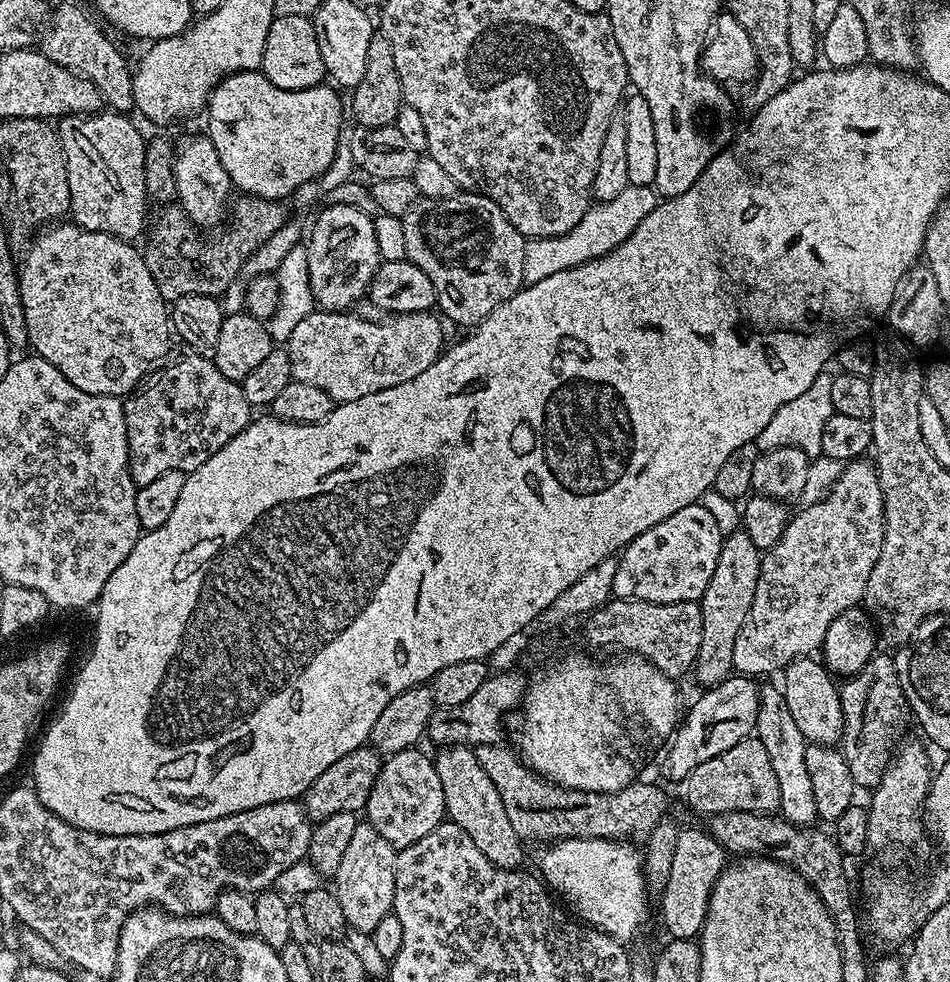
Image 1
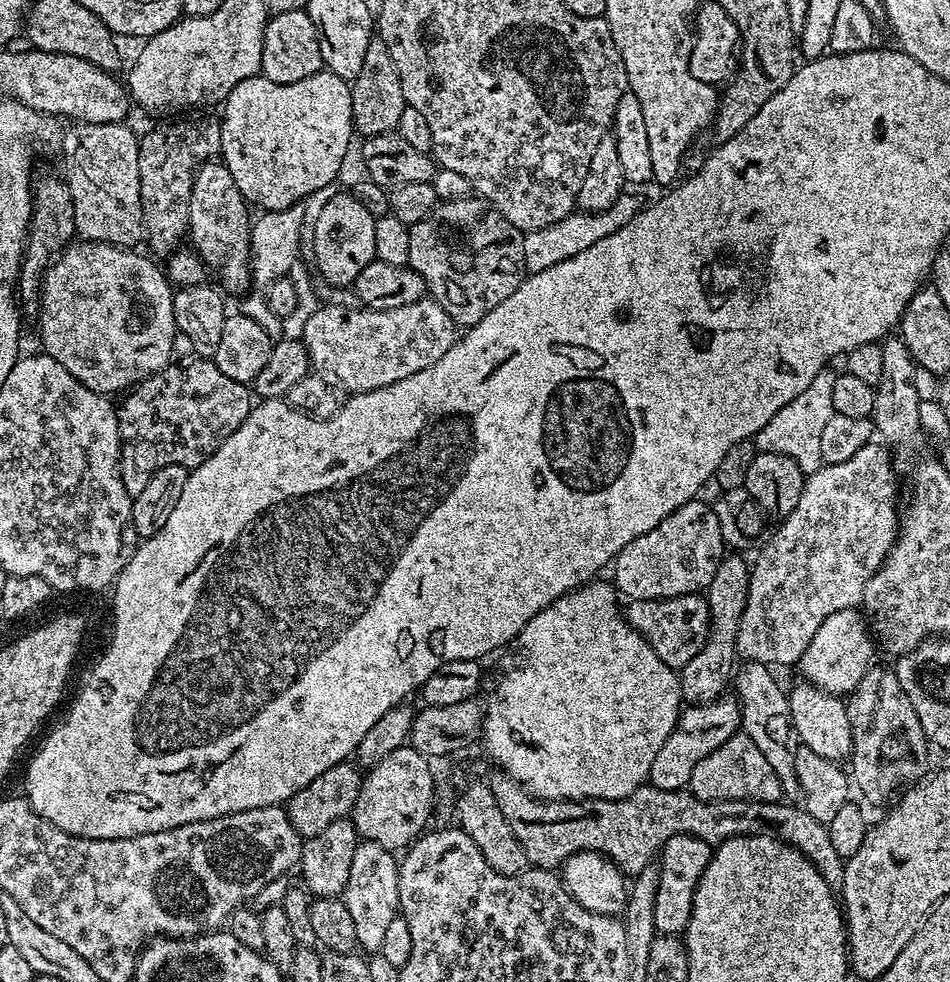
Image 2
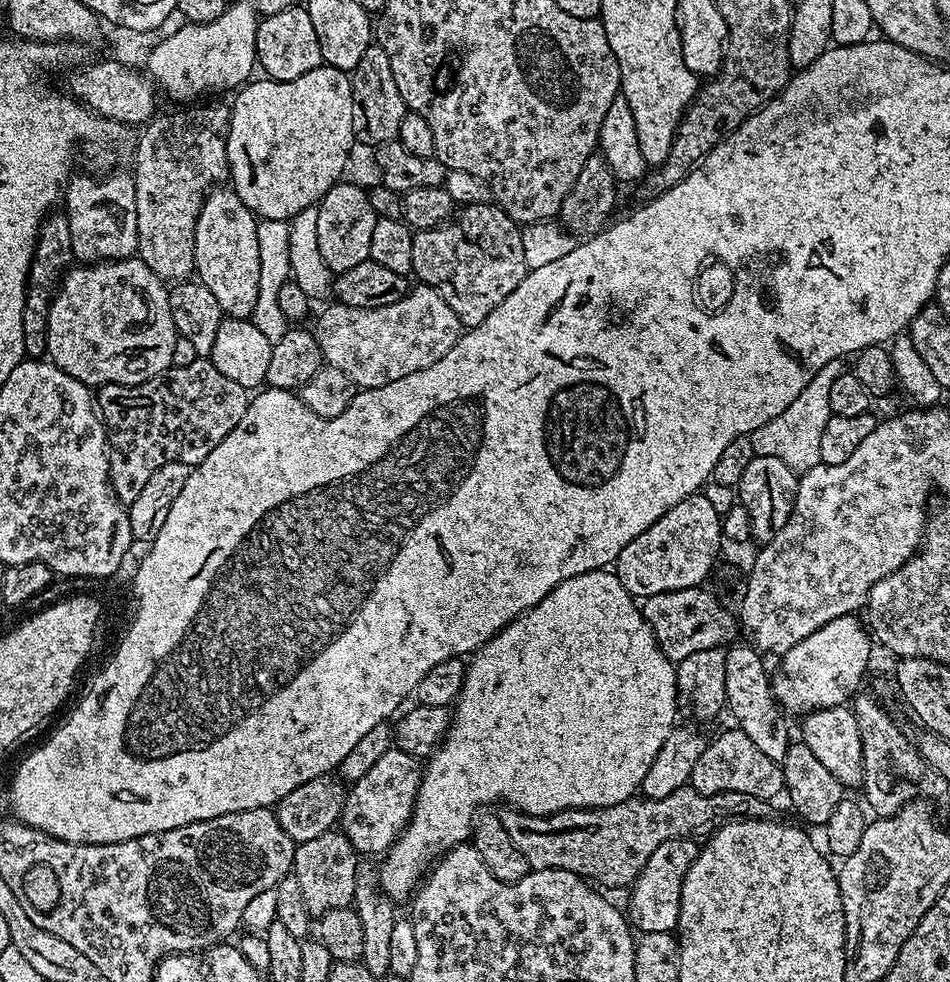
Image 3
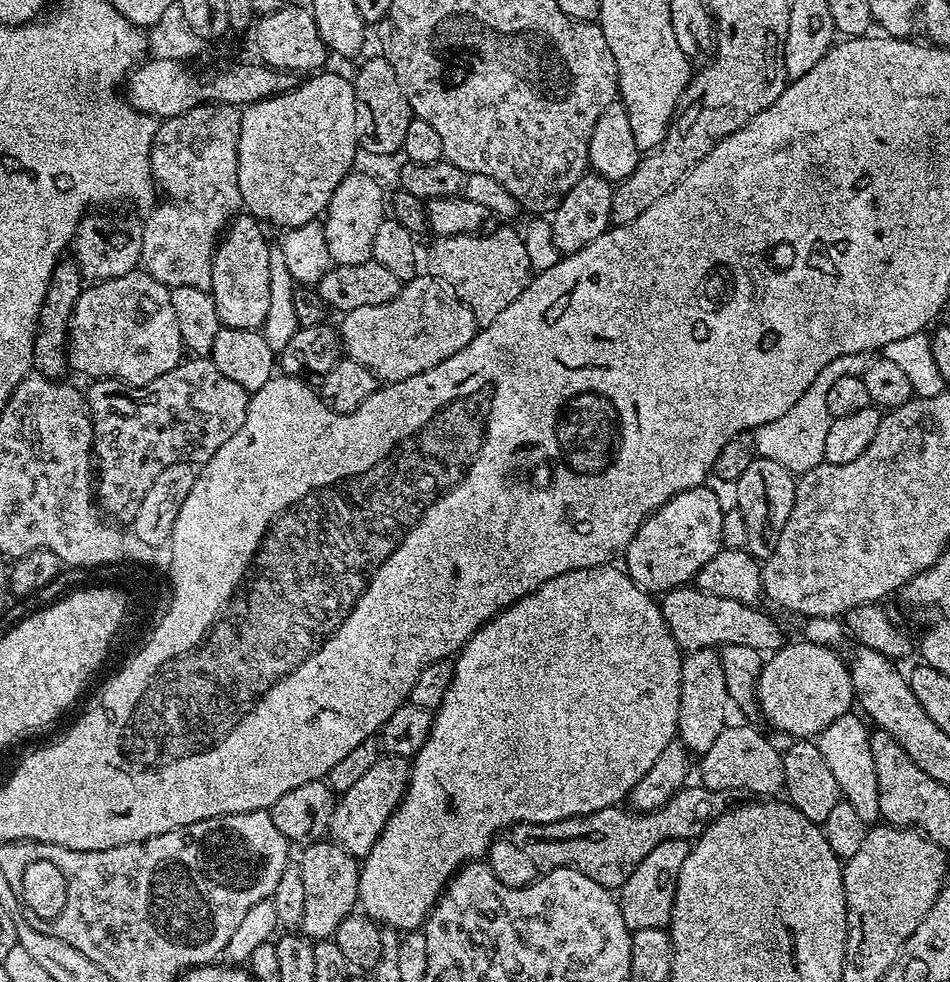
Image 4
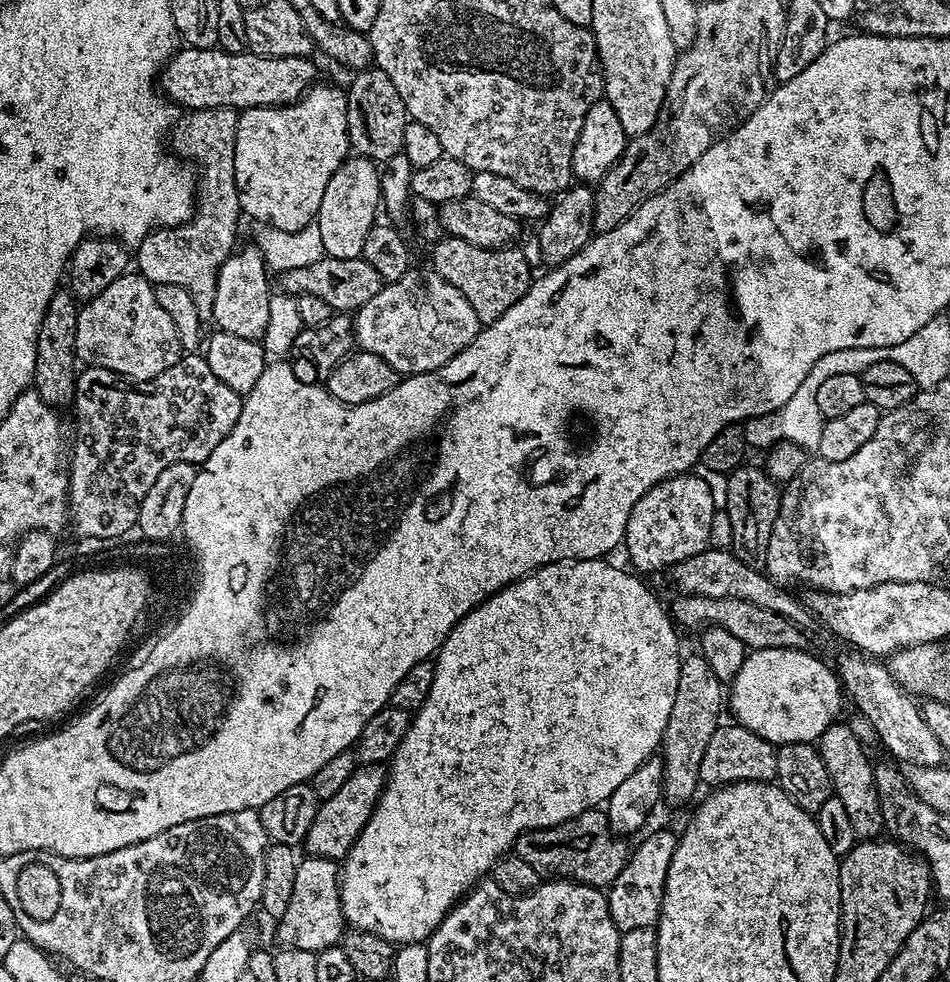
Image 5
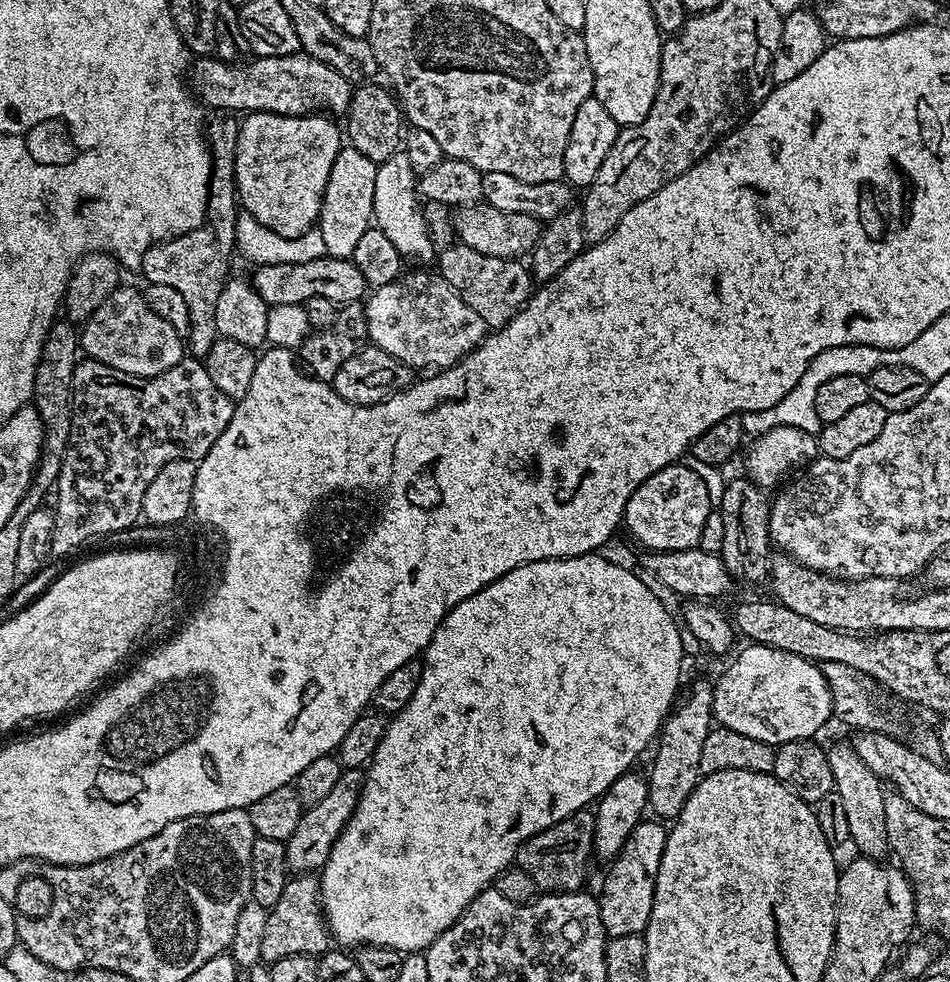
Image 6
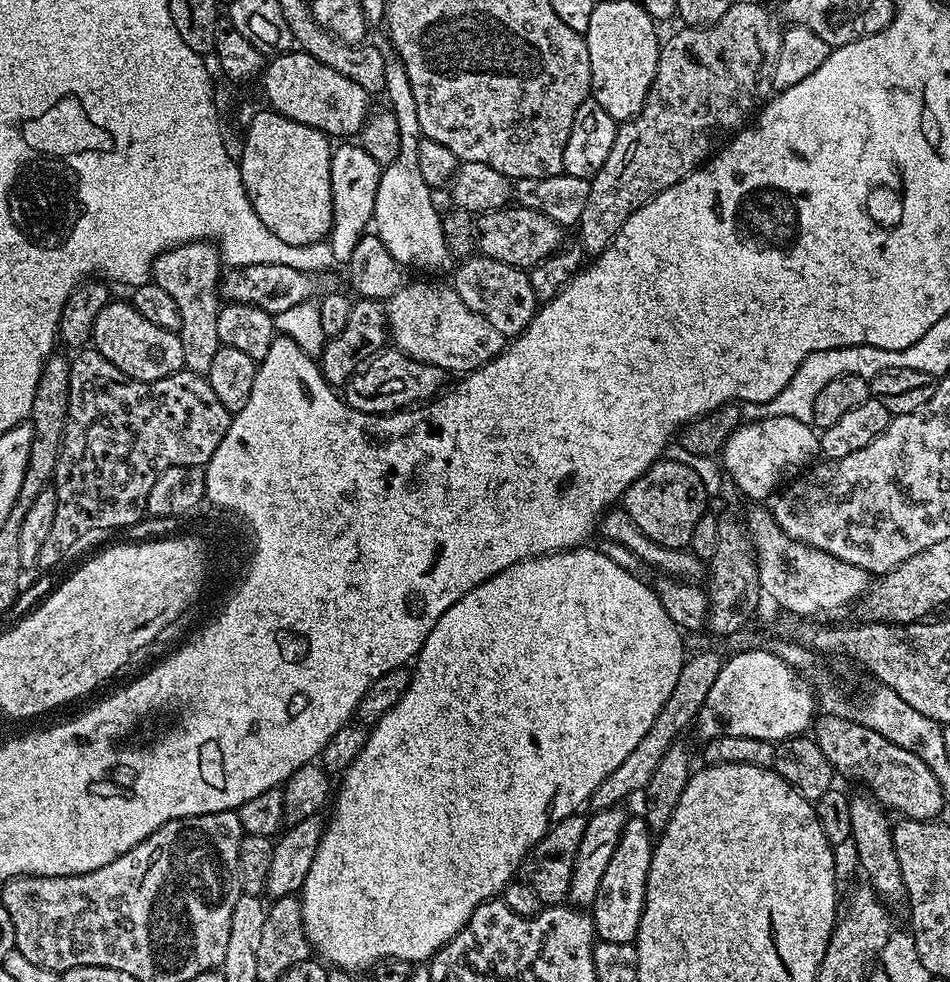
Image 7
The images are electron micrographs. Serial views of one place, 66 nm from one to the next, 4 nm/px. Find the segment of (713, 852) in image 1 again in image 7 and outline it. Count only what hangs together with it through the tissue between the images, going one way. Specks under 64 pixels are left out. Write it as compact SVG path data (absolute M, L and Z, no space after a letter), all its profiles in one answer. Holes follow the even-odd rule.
M642 818L628 819L622 830L622 836L618 838L618 846L614 846L614 854L610 858L610 863L606 865L606 870L602 874L602 883L598 885L598 898L594 898L590 909L592 925L599 939L606 942L622 942L623 944L635 941L646 902L646 880L650 874L650 858L653 847L654 833L648 827L648 823Z

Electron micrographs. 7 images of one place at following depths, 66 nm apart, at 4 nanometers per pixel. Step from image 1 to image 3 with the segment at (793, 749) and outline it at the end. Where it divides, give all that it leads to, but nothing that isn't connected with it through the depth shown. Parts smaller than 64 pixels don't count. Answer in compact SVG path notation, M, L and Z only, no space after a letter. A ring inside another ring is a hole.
M733 643L725 651L727 711L732 711L732 716L736 719L733 720L735 727L741 728L746 738L750 738L750 742L754 742L754 746L758 746L758 750L766 754L766 758L777 762L783 761L790 743L789 717L772 694L770 668L768 672L767 666L764 665L765 657L751 643L740 643Z

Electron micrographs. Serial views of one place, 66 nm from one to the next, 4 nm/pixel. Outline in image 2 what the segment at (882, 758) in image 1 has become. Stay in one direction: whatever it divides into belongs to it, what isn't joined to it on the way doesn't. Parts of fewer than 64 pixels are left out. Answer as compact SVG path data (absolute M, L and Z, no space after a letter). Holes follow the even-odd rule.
M895 667L869 668L867 674L858 682L858 686L850 693L846 700L848 717L850 718L850 734L852 735L852 754L850 757L850 780L856 788L872 804L880 804L883 800L893 799L892 791L899 784L911 785L925 779L924 771L928 768L928 748L930 741L924 735L922 722L918 722L918 714L914 714L914 706L910 706L910 698L906 698L906 690L896 677Z

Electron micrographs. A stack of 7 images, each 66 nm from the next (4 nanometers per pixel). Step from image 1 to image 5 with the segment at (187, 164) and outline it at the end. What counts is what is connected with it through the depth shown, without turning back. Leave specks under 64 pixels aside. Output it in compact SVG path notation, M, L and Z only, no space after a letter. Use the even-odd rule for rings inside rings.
M255 246L237 247L232 255L226 258L226 262L222 262L222 266L218 270L218 290L214 290L214 310L211 318L211 323L216 324L215 327L219 331L263 341L266 326L270 323L270 298L273 295L268 289L268 272L270 272L269 265L264 263L264 255Z

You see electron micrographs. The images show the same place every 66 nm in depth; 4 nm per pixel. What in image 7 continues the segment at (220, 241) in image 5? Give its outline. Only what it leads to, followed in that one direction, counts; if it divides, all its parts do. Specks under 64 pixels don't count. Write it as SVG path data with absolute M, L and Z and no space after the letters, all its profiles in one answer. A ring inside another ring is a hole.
M195 240L189 244L179 244L169 252L163 252L152 263L151 279L178 305L182 317L179 330L184 355L184 368L207 377L214 354L218 354L221 342L218 338L218 314L222 307L220 281L222 279L222 257L219 247L207 240Z

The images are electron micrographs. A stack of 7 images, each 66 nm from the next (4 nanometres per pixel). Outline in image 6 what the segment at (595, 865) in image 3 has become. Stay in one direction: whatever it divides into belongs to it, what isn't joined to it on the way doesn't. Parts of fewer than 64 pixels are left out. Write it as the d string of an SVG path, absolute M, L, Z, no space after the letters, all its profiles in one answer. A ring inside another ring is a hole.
M585 810L570 814L570 818L534 833L518 850L516 864L530 874L541 893L581 891L588 876L588 859L591 861L594 856L592 843L595 822L595 815Z

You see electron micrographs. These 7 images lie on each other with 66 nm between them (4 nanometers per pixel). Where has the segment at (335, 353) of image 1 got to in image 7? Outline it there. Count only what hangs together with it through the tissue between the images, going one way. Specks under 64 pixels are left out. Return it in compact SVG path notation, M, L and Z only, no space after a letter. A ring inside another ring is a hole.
M428 280L401 283L399 290L387 300L386 311L388 335L395 351L443 368L448 374L467 374L481 368L506 346L506 337L494 330L482 314L470 310L455 287L449 285L447 288Z

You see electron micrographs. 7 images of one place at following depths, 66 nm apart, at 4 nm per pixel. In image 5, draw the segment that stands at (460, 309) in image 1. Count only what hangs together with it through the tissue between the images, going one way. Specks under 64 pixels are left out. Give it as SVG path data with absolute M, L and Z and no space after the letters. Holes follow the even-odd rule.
M445 235L443 240L431 245L432 264L431 271L446 278L454 290L462 290L462 298L474 306L474 314L478 314L481 325L492 324L526 290L534 283L534 268L528 264L524 257L523 247L509 246L507 248L483 248L482 246L470 246L470 242L462 242L462 238L454 238Z

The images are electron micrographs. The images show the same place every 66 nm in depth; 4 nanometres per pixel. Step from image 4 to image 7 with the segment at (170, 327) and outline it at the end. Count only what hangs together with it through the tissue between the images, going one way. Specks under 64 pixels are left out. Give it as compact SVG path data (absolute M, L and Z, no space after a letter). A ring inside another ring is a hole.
M113 299L98 314L98 322L94 322L91 347L106 358L106 362L114 362L122 374L132 380L145 382L162 382L170 374L184 368L184 355L179 335L170 330L162 330L162 326L154 326L154 322L144 318L127 299Z

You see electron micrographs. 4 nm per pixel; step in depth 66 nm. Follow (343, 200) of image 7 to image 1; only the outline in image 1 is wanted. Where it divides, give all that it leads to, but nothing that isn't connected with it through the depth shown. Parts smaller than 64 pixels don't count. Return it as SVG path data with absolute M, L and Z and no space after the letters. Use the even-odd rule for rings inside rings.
M328 204L322 208L312 228L312 237L306 240L312 298L323 311L342 312L365 299L380 265L378 241L374 239L374 219L345 204Z

